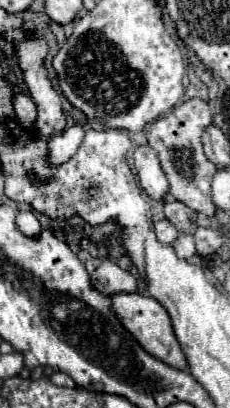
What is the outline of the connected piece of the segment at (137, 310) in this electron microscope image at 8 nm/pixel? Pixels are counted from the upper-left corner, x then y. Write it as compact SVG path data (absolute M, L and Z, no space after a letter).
M118 293L112 295L112 309L118 315L118 319L124 323L124 327L136 337L136 341L140 341L140 345L156 359L164 361L166 365L172 365L174 369L186 369L188 361L180 349L180 343L172 331L172 323L170 317L166 313L166 309L156 303L150 295L140 295L140 293Z

